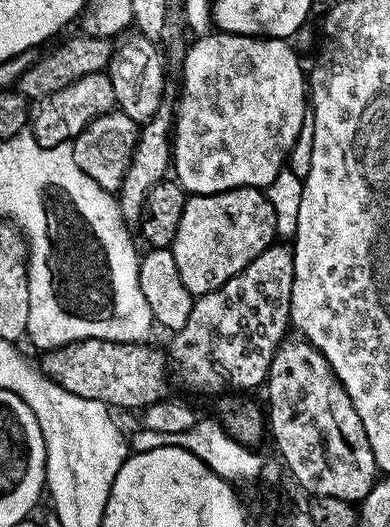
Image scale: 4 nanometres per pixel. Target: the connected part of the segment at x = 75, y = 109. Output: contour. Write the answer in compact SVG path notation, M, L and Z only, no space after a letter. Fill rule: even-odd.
M104 71L86 73L86 77L78 77L74 85L66 85L66 89L58 89L58 93L50 93L50 97L42 97L31 104L28 116L30 133L43 147L53 147L63 143L71 143L98 117L117 110L114 97L114 85L110 85L110 77Z

